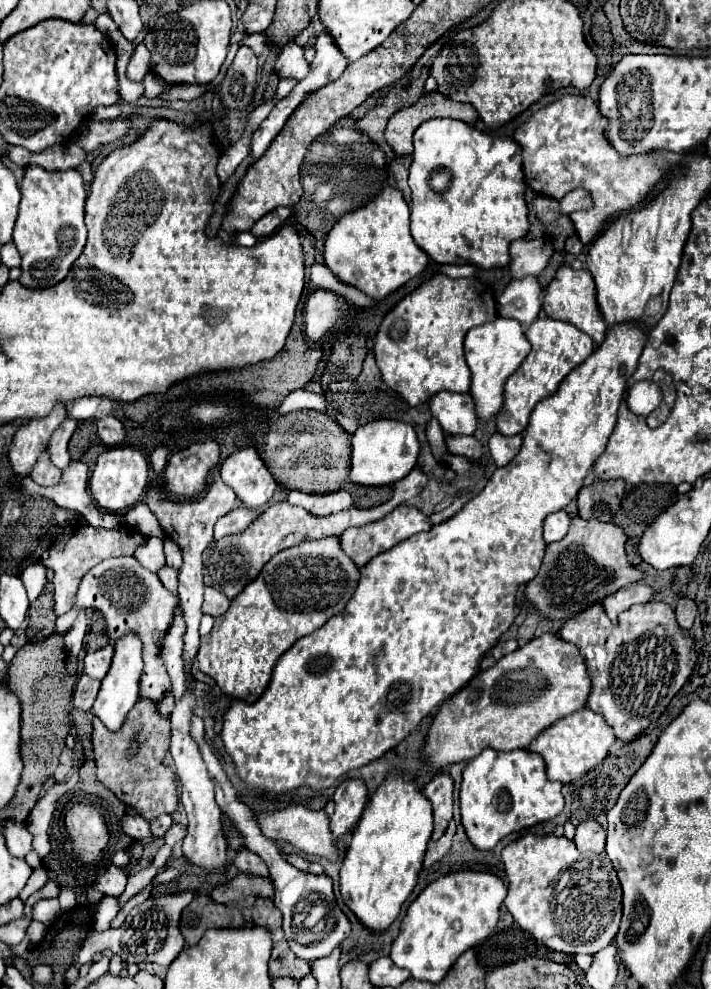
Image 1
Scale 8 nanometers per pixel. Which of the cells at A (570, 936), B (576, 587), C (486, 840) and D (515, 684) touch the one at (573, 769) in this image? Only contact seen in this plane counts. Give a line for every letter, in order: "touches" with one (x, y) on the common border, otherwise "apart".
A: apart
B: apart
C: touches (545, 767)
D: touches (555, 722)

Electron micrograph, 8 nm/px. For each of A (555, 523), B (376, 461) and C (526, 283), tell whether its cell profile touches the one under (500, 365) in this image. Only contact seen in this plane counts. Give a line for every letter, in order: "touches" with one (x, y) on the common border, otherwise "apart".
A: apart
B: apart
C: touches (512, 319)

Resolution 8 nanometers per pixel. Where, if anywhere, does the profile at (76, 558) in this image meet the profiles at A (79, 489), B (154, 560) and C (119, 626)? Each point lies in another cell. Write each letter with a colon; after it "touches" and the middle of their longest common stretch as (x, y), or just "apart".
A: touches (103, 527)
B: touches (140, 546)
C: touches (86, 573)

